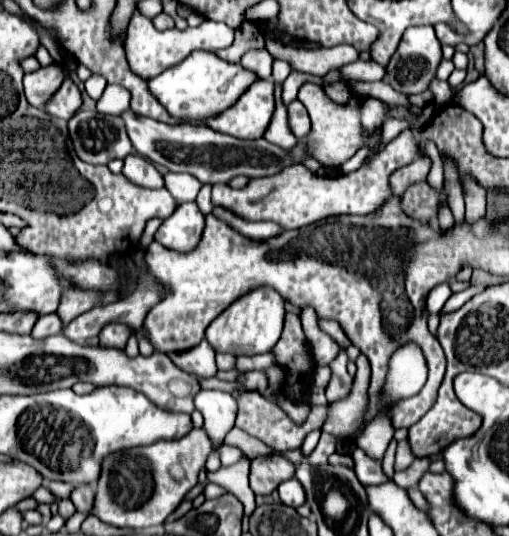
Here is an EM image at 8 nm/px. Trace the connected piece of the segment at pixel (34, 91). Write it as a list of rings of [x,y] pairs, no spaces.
[[[56,62],[48,68],[38,68],[36,72],[24,74],[26,100],[32,106],[42,108],[44,102],[50,100],[50,94],[54,94],[54,90],[58,90],[62,80],[64,80],[64,76],[62,76],[62,70],[58,68]]]

